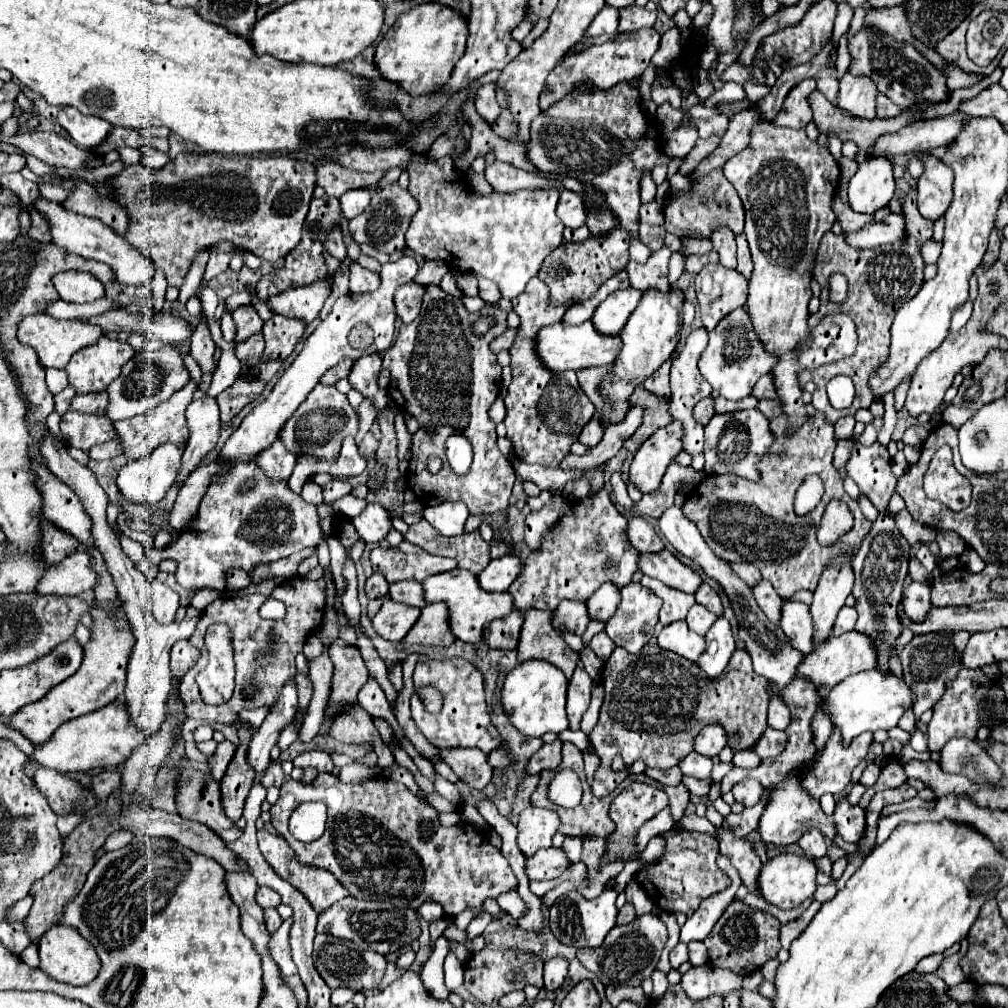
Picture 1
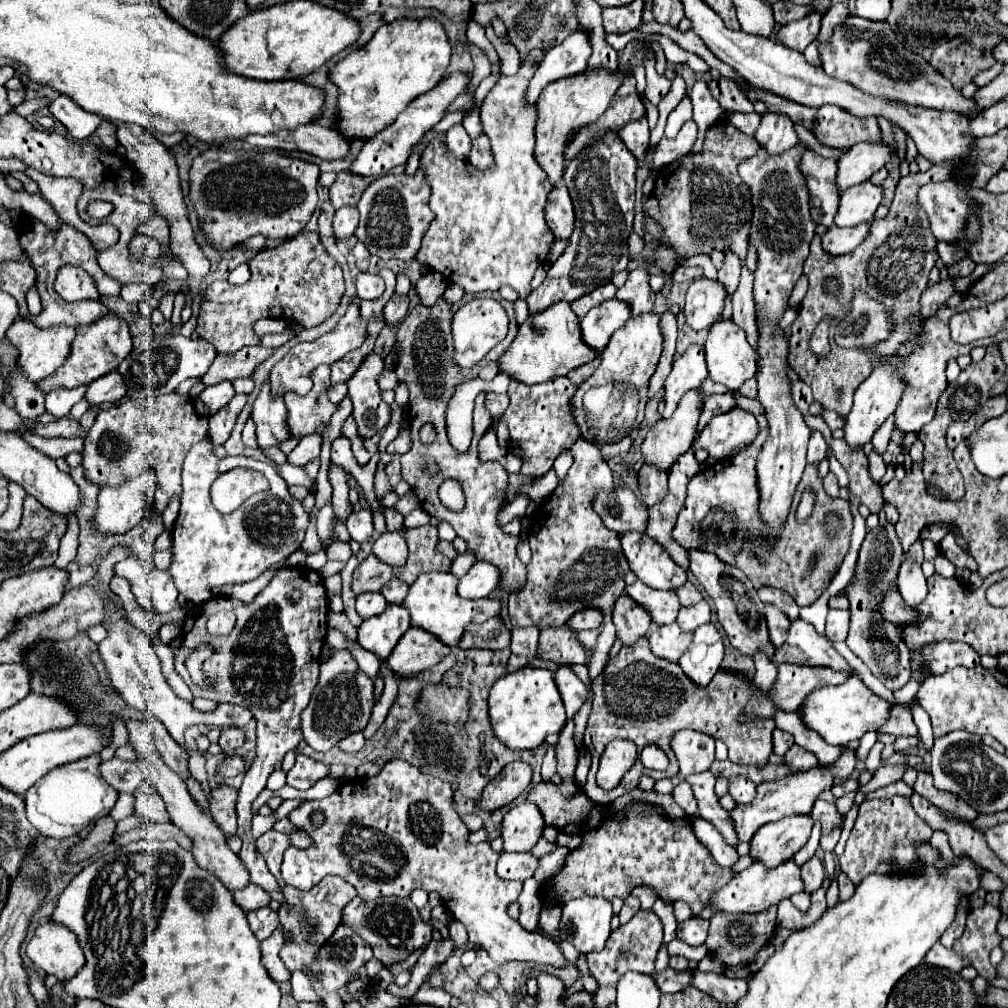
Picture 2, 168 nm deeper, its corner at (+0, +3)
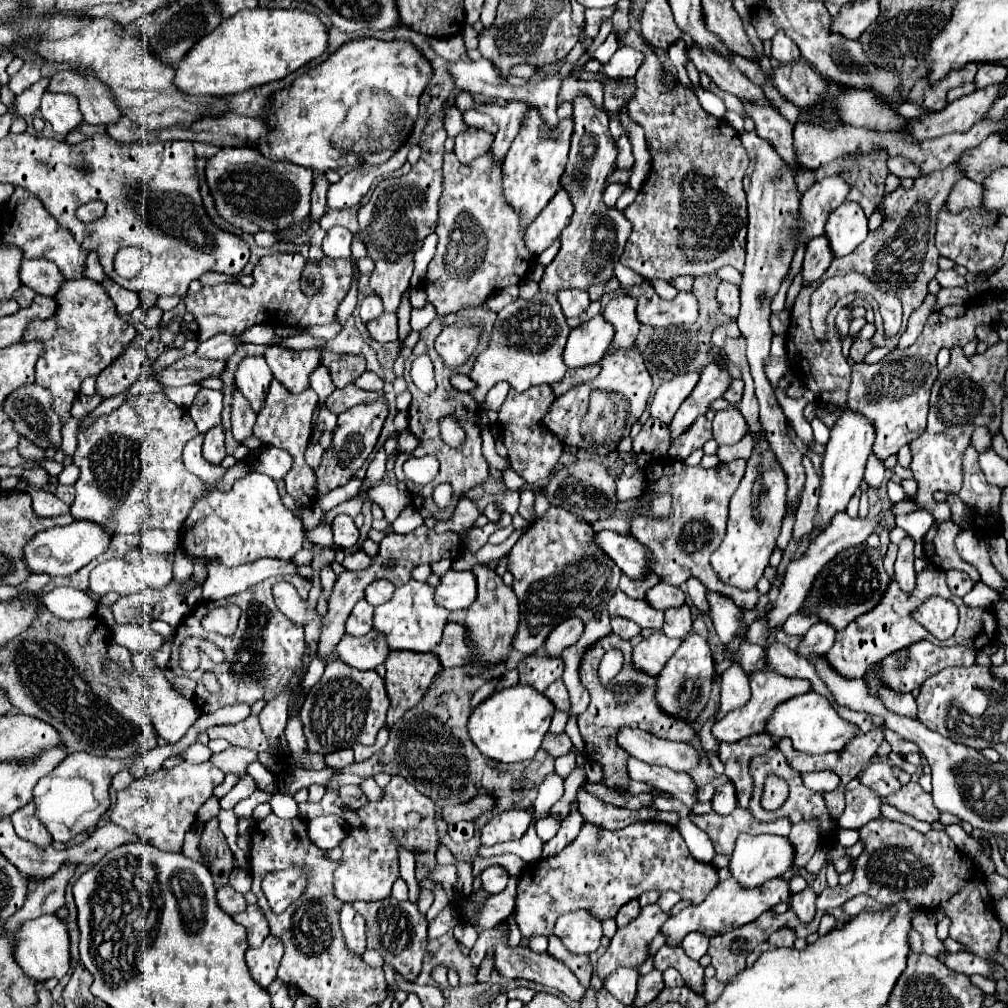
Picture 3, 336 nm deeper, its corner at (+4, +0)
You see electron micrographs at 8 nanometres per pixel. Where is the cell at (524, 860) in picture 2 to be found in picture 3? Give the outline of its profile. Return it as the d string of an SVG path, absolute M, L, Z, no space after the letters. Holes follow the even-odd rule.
M488 866L484 872L482 872L482 888L490 894L498 894L506 888L510 880L510 874L504 866Z

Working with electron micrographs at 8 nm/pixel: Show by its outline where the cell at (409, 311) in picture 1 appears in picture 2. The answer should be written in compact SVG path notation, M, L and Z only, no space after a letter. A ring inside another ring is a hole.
M394 295L386 307L384 307L384 319L388 325L400 323L408 313L408 297L406 295Z

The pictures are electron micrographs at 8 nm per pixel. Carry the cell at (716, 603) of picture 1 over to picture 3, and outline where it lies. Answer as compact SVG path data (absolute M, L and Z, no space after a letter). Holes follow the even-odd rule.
M656 584L654 588L650 588L646 592L646 600L654 606L654 608L660 608L660 610L668 610L668 608L678 608L686 602L686 596L680 588L676 586L670 586L670 584Z

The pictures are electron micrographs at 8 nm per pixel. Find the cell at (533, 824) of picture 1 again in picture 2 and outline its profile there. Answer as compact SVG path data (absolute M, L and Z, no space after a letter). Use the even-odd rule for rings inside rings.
M524 801L512 807L500 825L504 851L530 851L542 835L542 813L534 803Z

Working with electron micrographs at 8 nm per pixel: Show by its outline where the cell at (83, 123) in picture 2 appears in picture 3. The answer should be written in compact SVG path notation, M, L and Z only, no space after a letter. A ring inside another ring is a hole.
M44 94L40 104L40 114L44 120L48 120L54 128L54 132L66 136L76 126L82 124L82 114L78 108L78 98L74 94Z

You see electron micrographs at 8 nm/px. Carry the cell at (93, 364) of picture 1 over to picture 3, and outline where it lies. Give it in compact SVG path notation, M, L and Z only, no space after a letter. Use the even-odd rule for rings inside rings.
M88 278L64 282L56 294L56 302L58 314L46 322L34 322L24 334L24 342L42 340L46 344L46 352L36 362L36 382L50 390L54 412L62 418L62 424L66 424L80 382L88 376L98 376L110 366L124 352L126 344L132 342L136 330L116 314L116 306L110 302L104 288Z

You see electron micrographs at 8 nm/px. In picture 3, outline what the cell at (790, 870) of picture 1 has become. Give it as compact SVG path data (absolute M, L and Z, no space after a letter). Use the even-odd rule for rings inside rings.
M728 878L724 882L720 882L702 904L698 906L688 906L684 908L680 914L670 916L664 926L662 932L668 936L668 944L680 944L682 938L688 932L704 932L706 936L716 936L716 934L724 934L726 930L738 928L742 924L754 922L762 912L774 908L778 902L788 902L790 898L790 888L788 882L784 878L772 878L770 882L764 882L762 886L750 888L746 890L744 886L738 886L738 882L734 882L734 878Z

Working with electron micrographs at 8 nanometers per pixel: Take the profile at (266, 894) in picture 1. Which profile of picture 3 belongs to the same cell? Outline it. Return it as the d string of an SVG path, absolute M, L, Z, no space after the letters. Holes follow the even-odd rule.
M222 886L218 890L218 904L226 914L240 914L242 910L246 910L246 900L242 894L238 894L232 886Z

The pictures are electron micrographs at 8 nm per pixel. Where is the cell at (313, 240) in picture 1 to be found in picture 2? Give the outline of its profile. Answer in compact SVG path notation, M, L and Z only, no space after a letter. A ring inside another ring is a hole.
M316 233L308 235L298 235L294 239L288 239L280 243L278 247L266 247L262 249L252 261L248 263L252 277L248 283L234 287L228 281L214 281L202 291L202 301L200 301L200 315L198 315L198 325L196 333L200 339L212 343L218 353L234 353L240 347L246 345L258 345L260 339L254 333L254 321L258 319L288 319L292 323L300 323L302 327L310 329L320 323L324 323L328 317L332 317L340 305L340 299L344 295L344 277L342 269L336 263L334 257L326 253L326 249L320 243L320 237Z

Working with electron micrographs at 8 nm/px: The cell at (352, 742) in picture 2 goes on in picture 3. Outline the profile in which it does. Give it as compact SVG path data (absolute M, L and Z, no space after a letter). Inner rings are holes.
M336 750L334 754L326 754L324 756L326 760L326 766L346 766L346 764L352 764L354 762L354 752L352 750Z

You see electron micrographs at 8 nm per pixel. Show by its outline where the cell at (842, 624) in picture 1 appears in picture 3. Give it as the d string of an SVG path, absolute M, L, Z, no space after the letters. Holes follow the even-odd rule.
M816 622L806 634L804 640L798 646L798 654L808 658L812 654L824 654L834 644L836 630L832 626L826 626L826 622Z

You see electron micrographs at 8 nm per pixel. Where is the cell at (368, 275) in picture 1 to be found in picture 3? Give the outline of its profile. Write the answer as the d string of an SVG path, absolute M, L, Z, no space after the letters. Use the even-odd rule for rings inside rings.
M370 294L360 302L360 318L364 322L368 322L370 318L376 318L378 314L382 314L382 298L378 298L378 294Z

